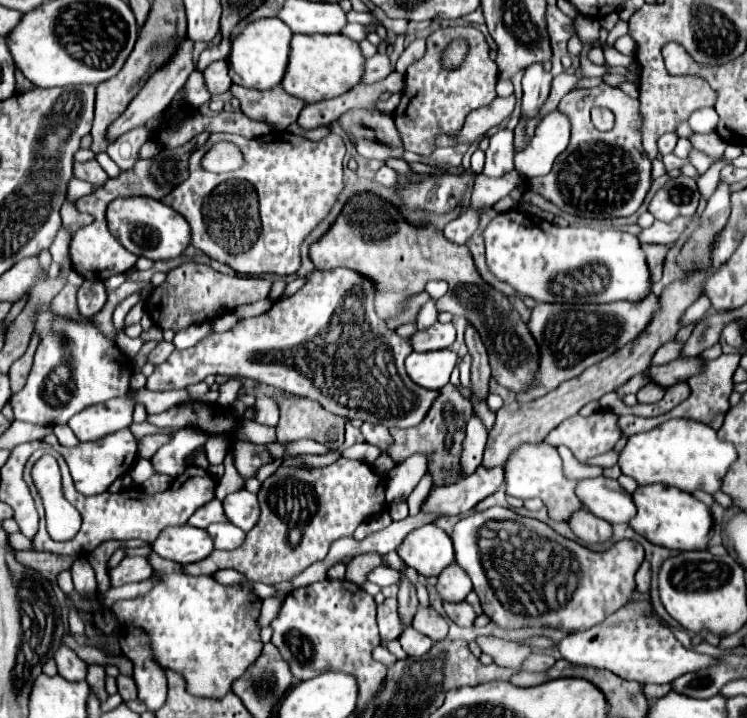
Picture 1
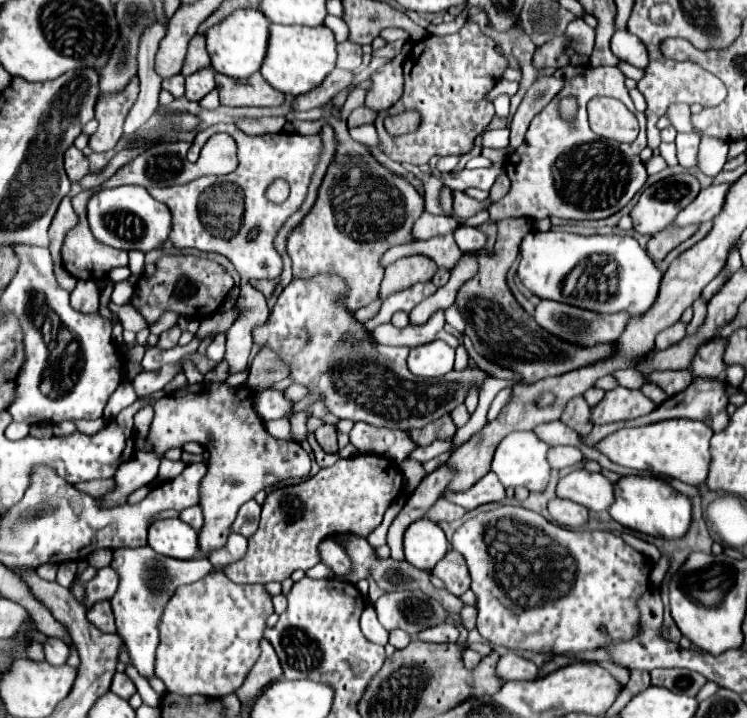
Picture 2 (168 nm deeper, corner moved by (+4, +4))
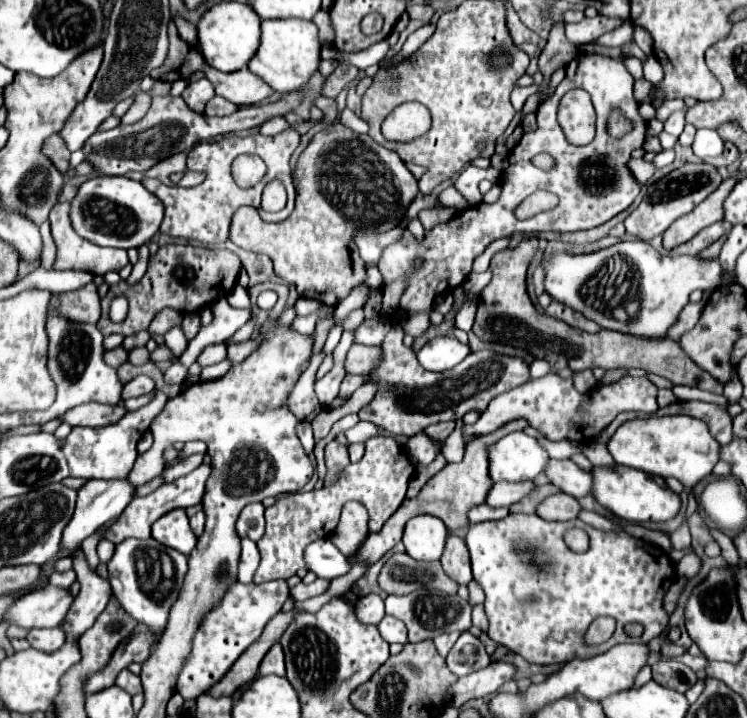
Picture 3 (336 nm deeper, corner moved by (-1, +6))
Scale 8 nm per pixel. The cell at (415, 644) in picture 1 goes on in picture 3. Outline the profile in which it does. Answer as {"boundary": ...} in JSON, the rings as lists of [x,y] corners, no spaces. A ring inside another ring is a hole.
{"boundary":[[[384,615],[384,619],[378,623],[378,631],[380,635],[388,641],[388,643],[406,643],[408,641],[408,633],[406,627],[402,625],[402,621],[396,621],[396,617]]]}

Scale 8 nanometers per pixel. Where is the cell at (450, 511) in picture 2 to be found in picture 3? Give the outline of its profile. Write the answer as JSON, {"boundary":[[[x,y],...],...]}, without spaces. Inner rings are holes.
{"boundary":[[[482,503],[482,505],[476,505],[474,509],[470,509],[468,519],[470,519],[470,523],[480,523],[480,521],[502,519],[502,517],[506,517],[506,515],[508,515],[508,507],[498,507],[498,509],[494,509],[494,507]]]}

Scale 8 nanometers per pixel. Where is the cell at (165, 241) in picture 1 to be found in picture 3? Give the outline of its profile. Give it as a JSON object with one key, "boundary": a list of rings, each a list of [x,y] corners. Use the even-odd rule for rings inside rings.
{"boundary":[[[92,177],[84,181],[70,201],[70,223],[74,231],[100,247],[132,249],[148,243],[160,229],[162,203],[140,181],[128,177]]]}

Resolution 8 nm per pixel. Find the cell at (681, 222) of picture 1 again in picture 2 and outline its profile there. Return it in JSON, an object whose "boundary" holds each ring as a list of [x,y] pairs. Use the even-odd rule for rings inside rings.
{"boundary":[[[725,183],[709,185],[707,189],[701,189],[697,199],[693,203],[689,203],[683,211],[679,211],[679,215],[673,219],[671,225],[685,227],[685,225],[691,225],[691,223],[711,221],[721,211],[727,189],[729,189],[729,185],[725,185]]]}

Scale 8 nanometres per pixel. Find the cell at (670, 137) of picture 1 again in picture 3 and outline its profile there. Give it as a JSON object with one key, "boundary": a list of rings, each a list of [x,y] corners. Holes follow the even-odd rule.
{"boundary":[[[674,111],[666,121],[664,121],[664,129],[668,131],[668,133],[672,133],[674,137],[678,137],[680,133],[682,133],[682,129],[684,129],[684,111]]]}

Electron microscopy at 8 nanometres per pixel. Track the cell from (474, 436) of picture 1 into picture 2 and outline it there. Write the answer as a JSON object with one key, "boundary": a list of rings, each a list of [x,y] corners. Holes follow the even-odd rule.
{"boundary":[[[441,465],[439,469],[429,473],[419,483],[419,487],[411,493],[411,497],[405,503],[405,507],[401,509],[401,513],[397,515],[397,519],[389,527],[387,545],[391,549],[391,559],[403,561],[403,533],[405,533],[405,529],[413,521],[425,517],[425,511],[443,495],[443,491],[451,483],[453,475],[455,475],[455,471],[449,465]]]}

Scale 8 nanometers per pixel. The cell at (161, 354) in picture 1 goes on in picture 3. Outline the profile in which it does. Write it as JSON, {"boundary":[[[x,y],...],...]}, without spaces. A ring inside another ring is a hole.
{"boundary":[[[186,313],[184,321],[182,321],[182,329],[186,333],[186,339],[194,339],[198,329],[200,329],[200,313]]]}

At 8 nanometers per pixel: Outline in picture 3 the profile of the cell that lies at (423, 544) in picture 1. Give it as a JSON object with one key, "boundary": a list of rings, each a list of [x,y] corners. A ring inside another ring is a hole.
{"boundary":[[[418,515],[406,523],[404,547],[406,553],[416,561],[440,559],[448,537],[446,525],[434,515]]]}

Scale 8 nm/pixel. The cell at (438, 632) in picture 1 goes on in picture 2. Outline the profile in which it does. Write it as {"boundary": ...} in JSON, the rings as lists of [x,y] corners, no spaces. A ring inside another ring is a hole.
{"boundary":[[[439,623],[433,627],[427,627],[425,631],[421,631],[417,635],[417,639],[421,641],[429,641],[429,643],[453,643],[459,639],[459,631],[453,625],[447,623]]]}

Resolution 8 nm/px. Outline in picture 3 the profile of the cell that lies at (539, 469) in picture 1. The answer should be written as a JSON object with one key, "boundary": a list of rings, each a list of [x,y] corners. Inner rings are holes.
{"boundary":[[[516,431],[516,443],[490,445],[488,449],[488,473],[492,481],[534,481],[538,473],[542,473],[548,453],[538,445],[536,439],[528,437],[522,431]]]}

